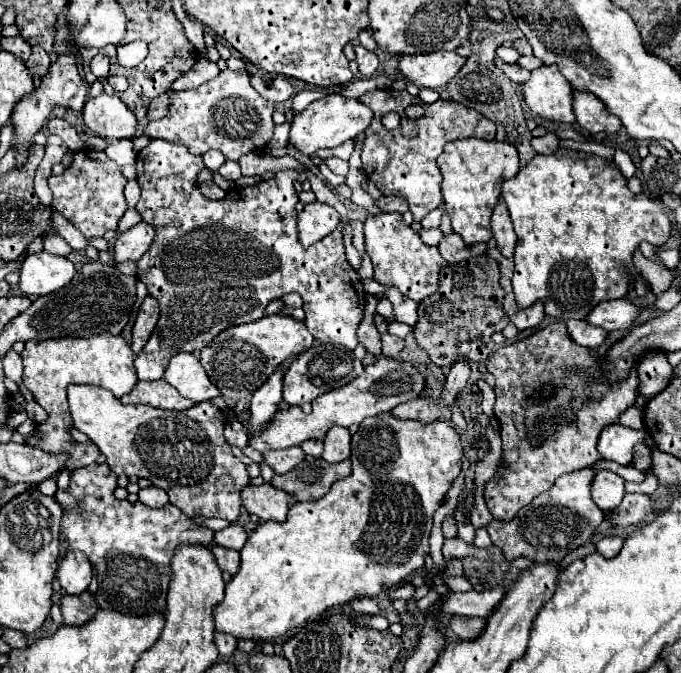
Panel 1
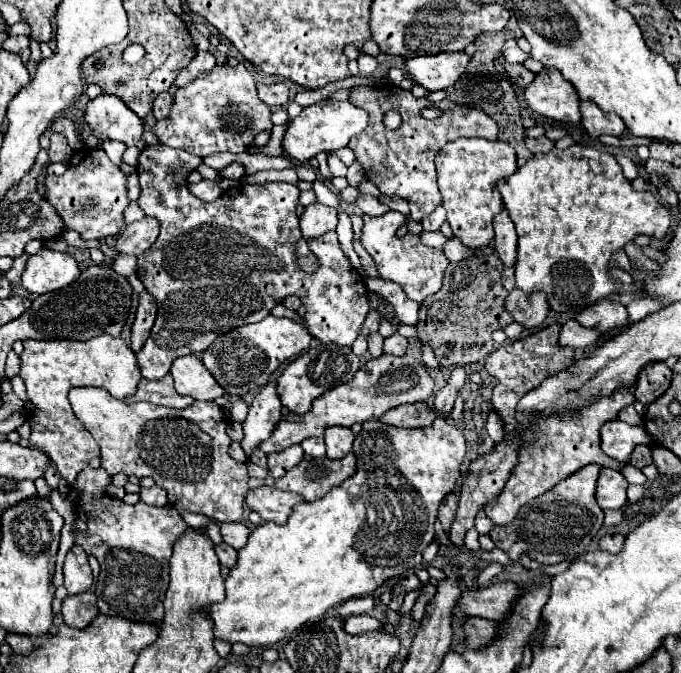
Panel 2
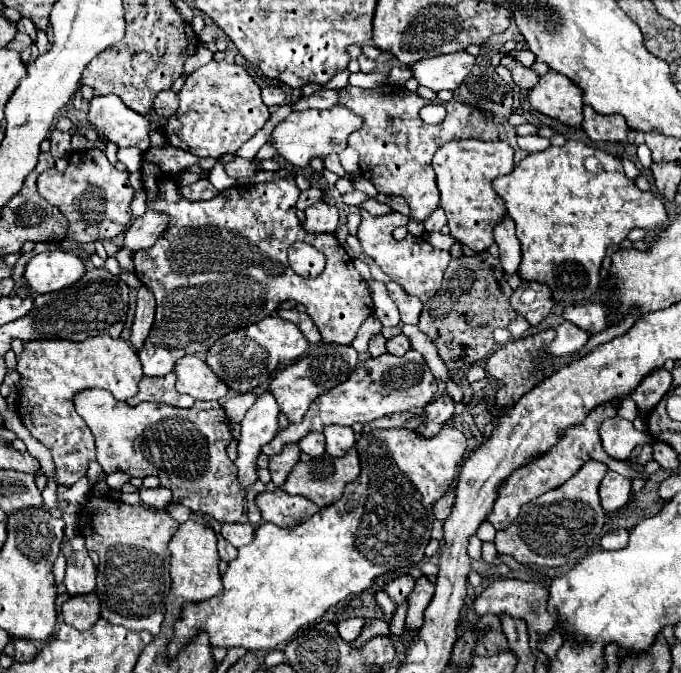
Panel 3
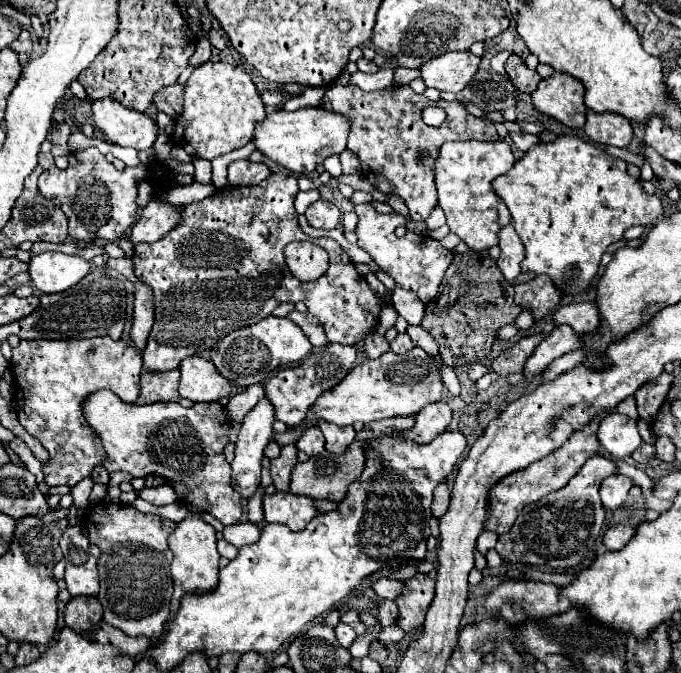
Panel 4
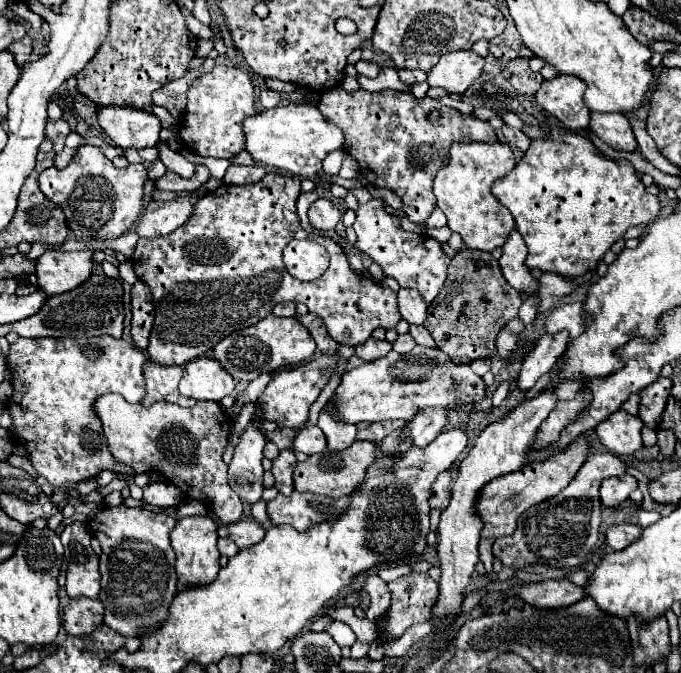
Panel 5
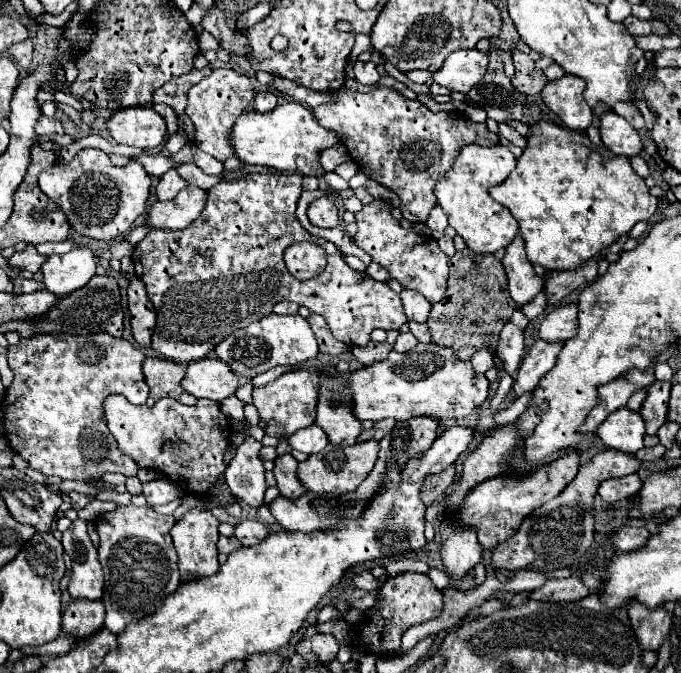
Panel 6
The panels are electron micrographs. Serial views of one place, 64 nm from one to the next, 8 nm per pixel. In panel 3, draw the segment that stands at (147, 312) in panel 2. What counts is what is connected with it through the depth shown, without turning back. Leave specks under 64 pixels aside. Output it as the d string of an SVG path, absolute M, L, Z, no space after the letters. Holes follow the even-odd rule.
M146 286L138 288L138 306L136 306L136 318L134 318L132 336L130 336L130 342L136 350L140 350L144 346L144 340L148 338L148 332L154 322L154 310L156 310L156 304L154 304L152 292Z

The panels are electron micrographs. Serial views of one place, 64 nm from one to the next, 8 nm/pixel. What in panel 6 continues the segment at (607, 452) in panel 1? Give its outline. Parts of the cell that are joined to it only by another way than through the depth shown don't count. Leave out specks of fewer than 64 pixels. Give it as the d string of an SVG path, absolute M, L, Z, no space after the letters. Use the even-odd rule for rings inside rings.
M620 408L598 426L596 434L608 448L634 454L644 446L644 420L638 412Z

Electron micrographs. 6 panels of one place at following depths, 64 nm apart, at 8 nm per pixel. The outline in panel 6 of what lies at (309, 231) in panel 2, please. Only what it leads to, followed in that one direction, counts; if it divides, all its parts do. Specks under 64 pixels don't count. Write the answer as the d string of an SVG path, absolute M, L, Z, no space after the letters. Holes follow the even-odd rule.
M318 198L308 208L308 218L314 226L334 228L340 222L340 210L330 198Z

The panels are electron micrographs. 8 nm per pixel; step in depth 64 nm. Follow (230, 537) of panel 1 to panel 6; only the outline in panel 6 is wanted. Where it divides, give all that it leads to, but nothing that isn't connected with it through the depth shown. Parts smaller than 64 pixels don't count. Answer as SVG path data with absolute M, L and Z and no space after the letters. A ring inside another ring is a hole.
M242 520L234 528L234 536L240 540L242 546L260 544L268 534L268 528L258 520Z

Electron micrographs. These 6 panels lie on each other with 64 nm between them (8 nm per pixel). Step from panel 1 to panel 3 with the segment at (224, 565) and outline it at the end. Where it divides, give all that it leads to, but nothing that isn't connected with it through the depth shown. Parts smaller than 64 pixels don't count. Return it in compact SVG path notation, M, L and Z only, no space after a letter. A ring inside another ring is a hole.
M220 538L218 540L218 554L220 554L220 560L232 562L232 558L236 558L236 548L232 544L228 544L224 538Z

